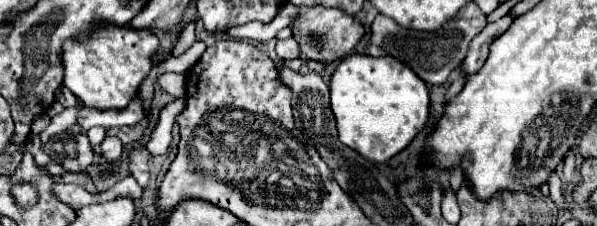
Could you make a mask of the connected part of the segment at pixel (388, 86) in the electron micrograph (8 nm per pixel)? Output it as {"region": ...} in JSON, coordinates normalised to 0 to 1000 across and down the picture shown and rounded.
{"region":[[[585,243],[561,305],[551,394],[568,624],[625,721],[645,721],[675,668],[719,518],[715,376],[658,252]]]}

